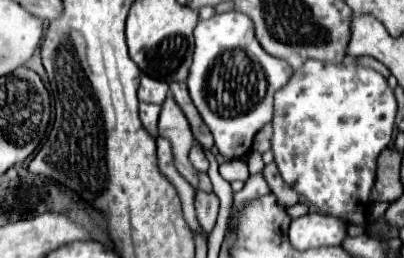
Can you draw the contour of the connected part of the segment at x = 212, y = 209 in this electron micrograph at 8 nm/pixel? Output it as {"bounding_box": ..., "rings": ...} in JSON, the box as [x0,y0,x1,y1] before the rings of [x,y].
{"bounding_box":[194,191,220,231],"rings":[[[196,191],[194,195],[194,207],[196,207],[196,219],[204,231],[212,231],[216,217],[218,217],[218,207],[220,201],[216,193],[206,193],[206,191]]]}

